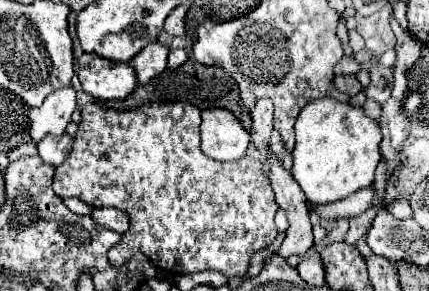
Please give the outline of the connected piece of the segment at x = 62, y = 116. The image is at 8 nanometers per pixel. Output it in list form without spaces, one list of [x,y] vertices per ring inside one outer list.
[[[72,87],[58,89],[50,93],[42,107],[30,111],[30,143],[38,145],[42,137],[64,135],[66,125],[70,123],[70,115],[76,109],[76,91]]]

